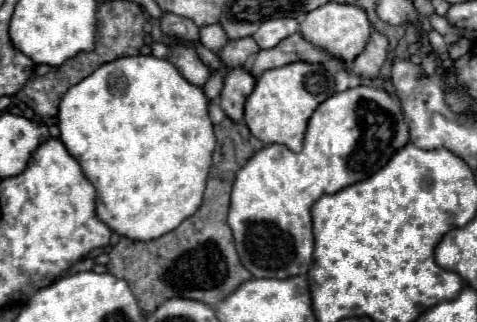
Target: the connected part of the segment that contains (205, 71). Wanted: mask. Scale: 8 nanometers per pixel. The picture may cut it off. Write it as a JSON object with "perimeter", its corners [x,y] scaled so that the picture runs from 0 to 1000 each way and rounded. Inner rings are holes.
{"perimeter":[[[361,143],[361,161],[356,161],[356,193],[365,193],[373,205],[373,217],[382,224],[382,236],[411,261],[411,267],[428,267],[436,236],[440,236],[440,211],[415,186],[407,149],[394,149],[394,143]]]}

